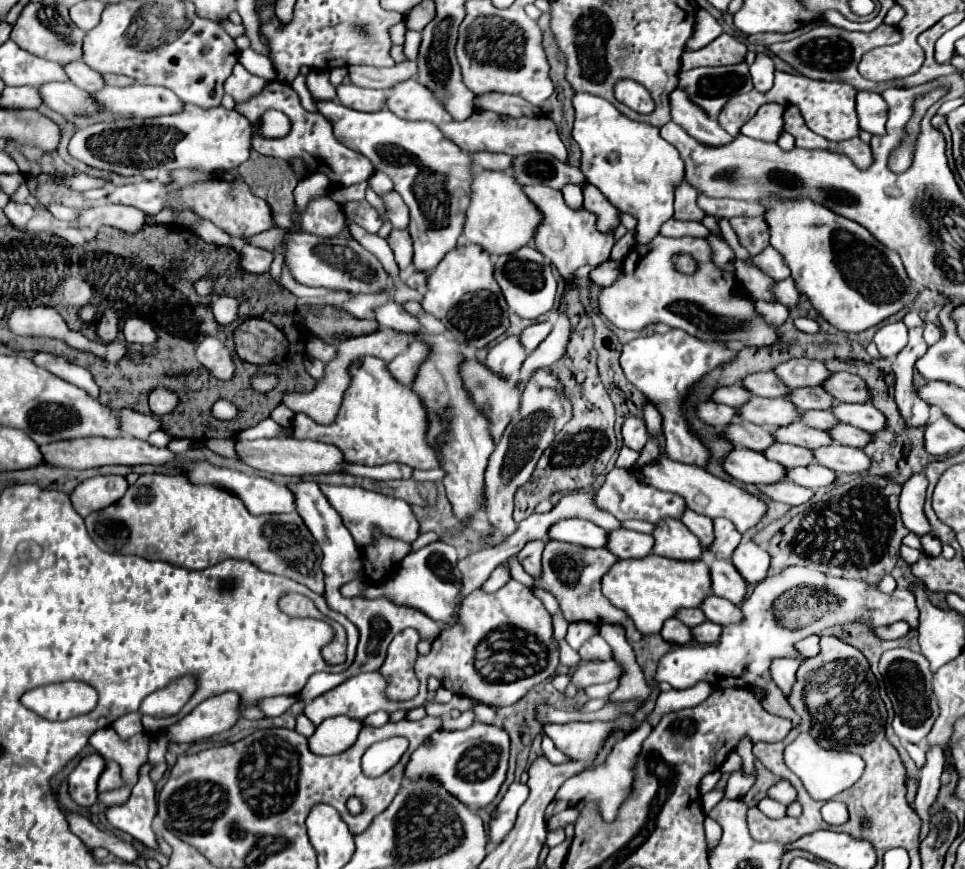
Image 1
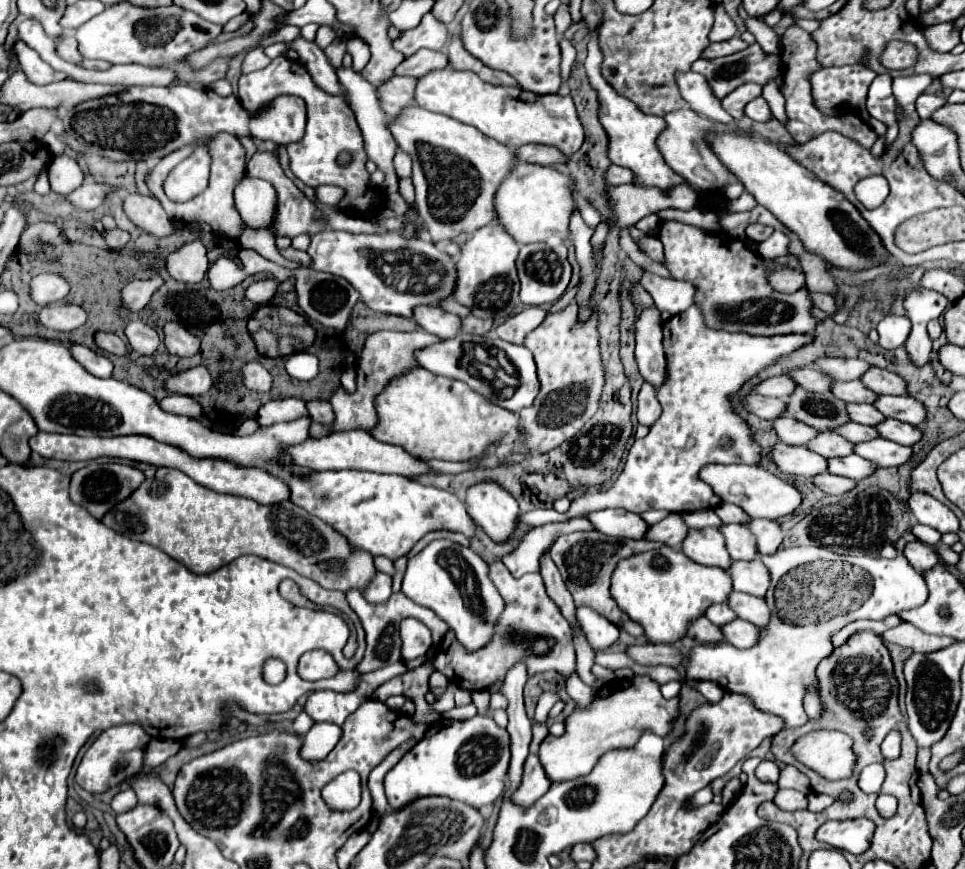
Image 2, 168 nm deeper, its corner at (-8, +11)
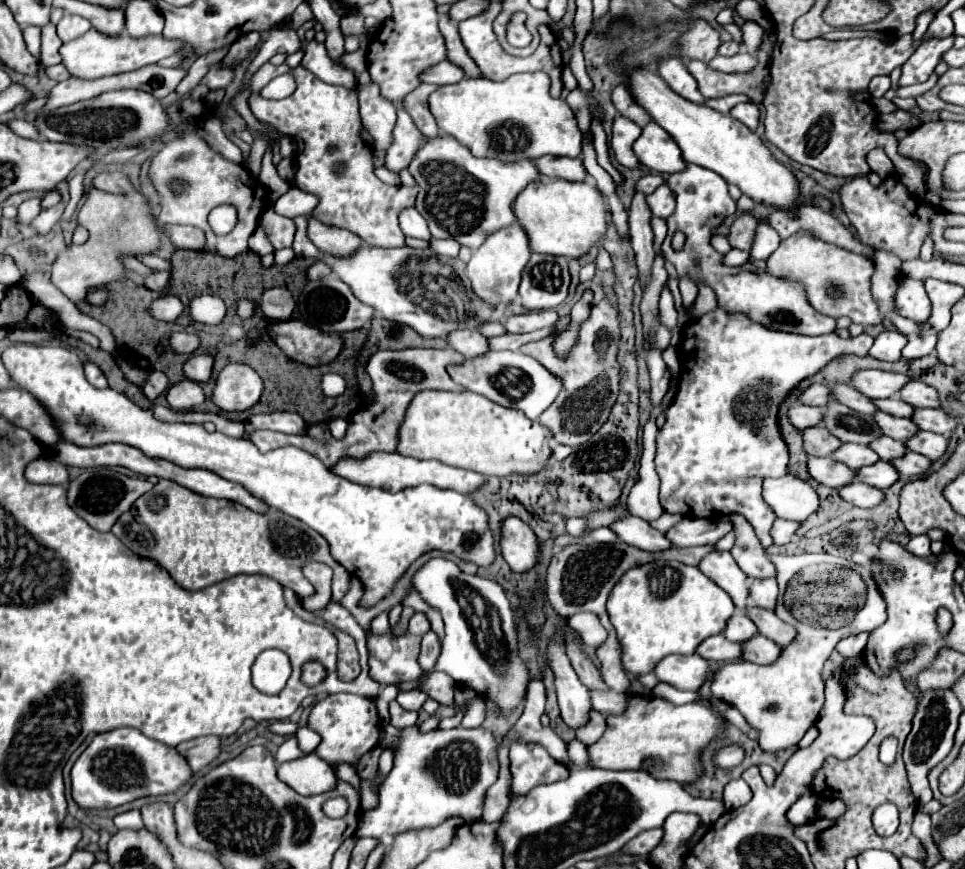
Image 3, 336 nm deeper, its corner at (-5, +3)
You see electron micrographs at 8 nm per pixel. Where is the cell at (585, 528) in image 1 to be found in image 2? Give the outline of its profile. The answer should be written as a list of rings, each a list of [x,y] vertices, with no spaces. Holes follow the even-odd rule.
[[[623,508],[613,510],[597,510],[587,516],[587,520],[593,524],[593,528],[605,536],[613,538],[643,538],[643,532],[647,530],[647,524],[639,518],[639,514],[627,512]]]

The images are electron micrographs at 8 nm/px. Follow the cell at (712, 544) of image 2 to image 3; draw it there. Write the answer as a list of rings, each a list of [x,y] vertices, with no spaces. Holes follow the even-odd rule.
[[[712,552],[700,562],[702,572],[714,580],[734,602],[736,608],[746,612],[750,608],[750,578],[740,570],[730,552]]]

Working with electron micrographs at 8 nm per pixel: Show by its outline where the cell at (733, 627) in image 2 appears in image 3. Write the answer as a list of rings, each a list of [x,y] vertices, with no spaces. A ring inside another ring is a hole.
[[[754,636],[752,640],[748,640],[748,644],[744,644],[744,660],[748,662],[756,662],[756,664],[772,664],[780,658],[782,648],[772,642],[766,636]]]

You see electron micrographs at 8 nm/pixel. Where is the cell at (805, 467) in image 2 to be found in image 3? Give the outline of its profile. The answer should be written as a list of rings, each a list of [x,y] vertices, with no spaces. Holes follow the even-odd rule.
[[[810,456],[808,470],[816,482],[830,486],[830,488],[844,488],[856,480],[856,470],[848,468],[846,464],[842,464],[838,460],[832,460],[832,456],[828,456],[828,458]]]

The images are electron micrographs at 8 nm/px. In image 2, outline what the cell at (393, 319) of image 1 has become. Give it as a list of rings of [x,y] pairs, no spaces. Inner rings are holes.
[[[417,306],[413,310],[413,320],[421,330],[435,334],[439,338],[453,338],[461,332],[459,316],[449,314],[437,306]]]

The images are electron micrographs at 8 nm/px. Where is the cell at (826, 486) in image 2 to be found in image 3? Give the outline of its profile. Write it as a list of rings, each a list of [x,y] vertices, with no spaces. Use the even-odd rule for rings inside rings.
[[[856,480],[856,484],[850,484],[850,488],[842,488],[840,496],[858,508],[874,508],[874,506],[884,502],[882,490],[872,488],[864,482],[858,482],[858,480]]]

